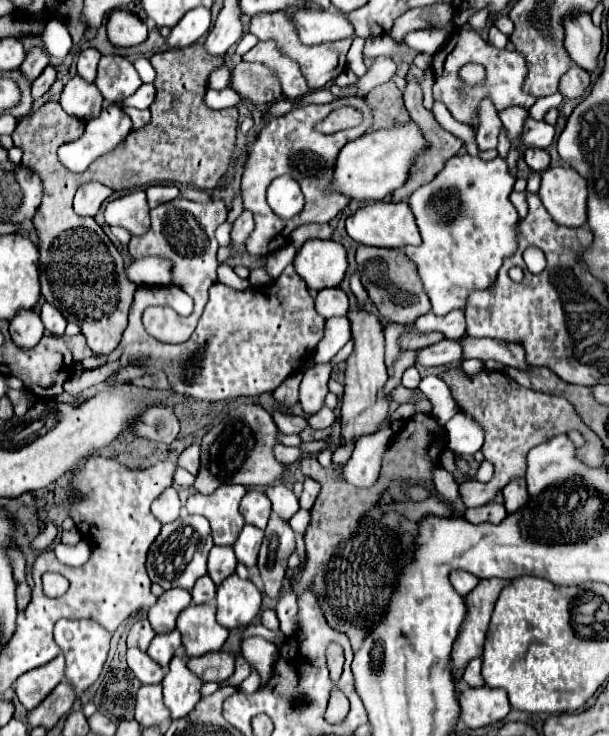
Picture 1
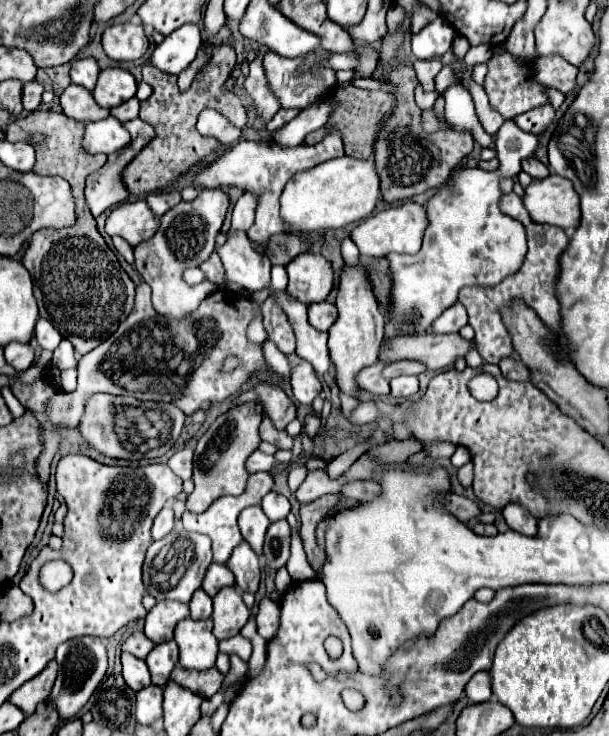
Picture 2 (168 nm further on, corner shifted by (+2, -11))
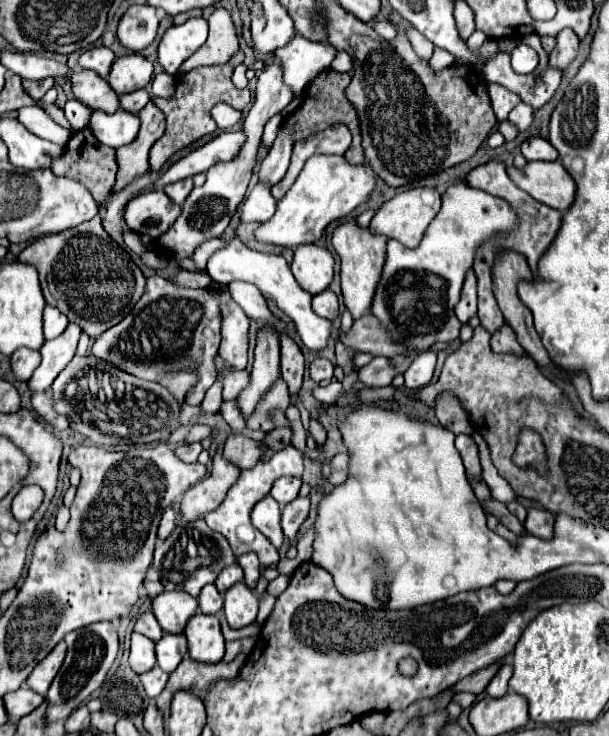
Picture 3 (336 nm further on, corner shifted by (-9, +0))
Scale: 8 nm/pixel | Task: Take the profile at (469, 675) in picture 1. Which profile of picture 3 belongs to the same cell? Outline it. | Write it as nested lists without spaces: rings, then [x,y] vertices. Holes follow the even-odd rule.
[[[505,661],[505,663],[501,665],[501,669],[497,671],[497,675],[491,679],[491,683],[487,685],[487,693],[489,693],[491,697],[503,697],[503,695],[509,691],[507,683],[509,683],[511,675],[513,675],[513,667],[511,667],[509,661]]]

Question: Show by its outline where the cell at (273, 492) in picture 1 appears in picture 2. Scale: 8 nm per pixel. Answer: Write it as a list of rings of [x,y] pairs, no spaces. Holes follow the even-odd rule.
[[[268,492],[264,498],[262,498],[262,510],[264,514],[276,522],[276,520],[282,520],[288,516],[290,512],[290,502],[286,496],[278,494],[278,492]]]

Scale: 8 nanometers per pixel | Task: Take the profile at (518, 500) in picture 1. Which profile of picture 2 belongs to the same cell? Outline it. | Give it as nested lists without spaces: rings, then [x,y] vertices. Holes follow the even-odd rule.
[[[508,504],[508,508],[502,510],[502,516],[512,530],[516,530],[524,536],[536,536],[538,520],[520,504]]]

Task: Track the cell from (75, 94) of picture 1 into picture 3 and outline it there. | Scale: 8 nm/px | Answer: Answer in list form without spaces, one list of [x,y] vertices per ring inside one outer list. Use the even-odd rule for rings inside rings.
[[[73,71],[71,77],[73,83],[73,95],[81,103],[85,103],[89,109],[101,109],[105,113],[115,113],[119,109],[119,97],[111,89],[111,85],[99,77],[95,71]]]

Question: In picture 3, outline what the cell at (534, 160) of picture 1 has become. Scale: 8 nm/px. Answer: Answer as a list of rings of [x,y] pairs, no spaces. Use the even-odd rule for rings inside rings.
[[[529,137],[521,145],[521,151],[527,161],[555,161],[559,157],[555,147],[543,137]]]

